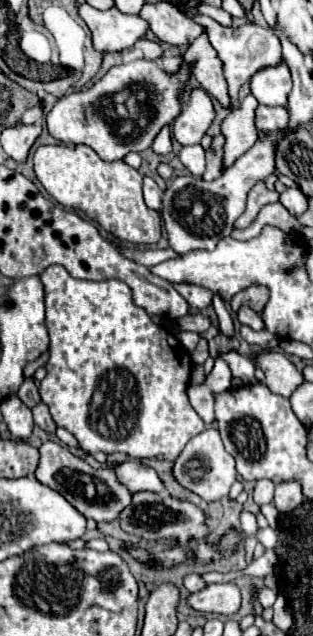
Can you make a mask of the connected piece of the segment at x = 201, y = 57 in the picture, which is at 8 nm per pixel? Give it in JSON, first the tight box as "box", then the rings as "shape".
{"box":[186,34,230,108],"shape":[[[206,34],[196,38],[194,44],[186,48],[186,58],[194,58],[194,78],[200,82],[200,86],[224,108],[230,108],[230,94],[222,72],[222,62],[218,62],[214,50],[210,50]]]}

